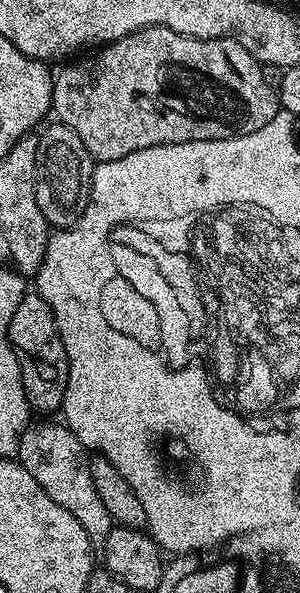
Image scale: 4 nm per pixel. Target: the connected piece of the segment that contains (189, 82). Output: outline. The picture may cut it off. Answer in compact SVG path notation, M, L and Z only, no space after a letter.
M141 28L137 32L127 34L94 52L97 52L94 56L89 56L86 60L79 61L78 64L66 63L64 65L66 68L61 73L58 71L54 75L51 112L60 123L66 124L68 128L75 130L75 134L79 134L83 146L87 146L87 150L97 162L118 160L135 150L143 150L160 144L178 144L192 140L222 140L232 136L251 134L255 130L267 126L267 122L271 122L271 118L275 118L275 114L279 110L279 101L275 89L267 86L262 77L261 61L256 60L248 50L239 46L239 42L234 40L200 40L199 38L184 36L170 28Z

